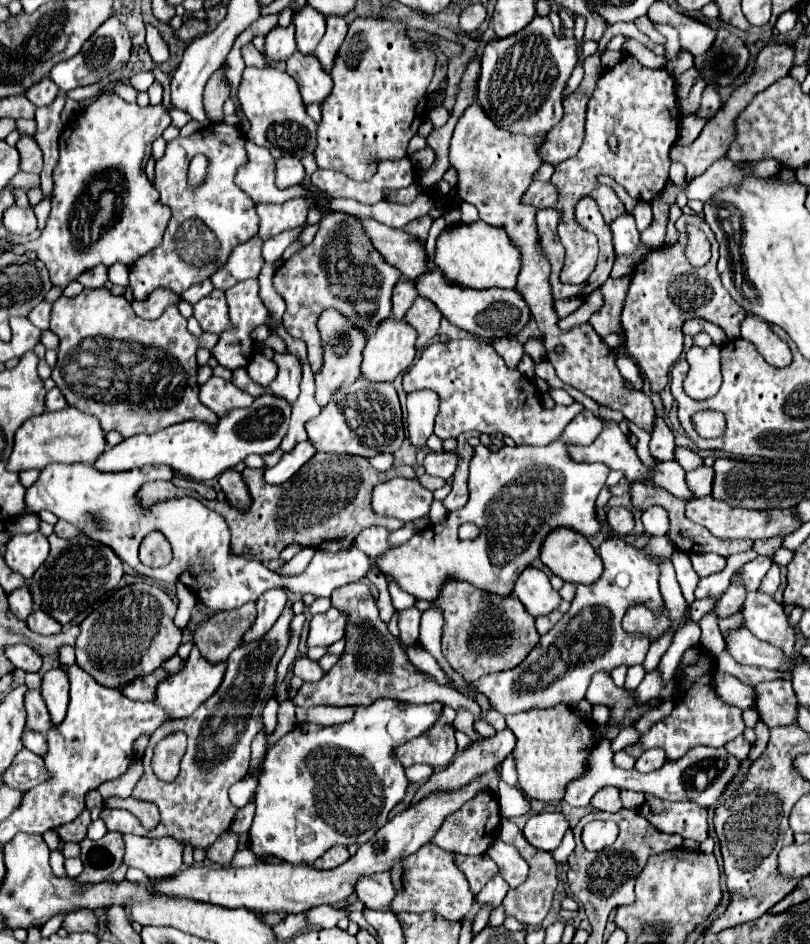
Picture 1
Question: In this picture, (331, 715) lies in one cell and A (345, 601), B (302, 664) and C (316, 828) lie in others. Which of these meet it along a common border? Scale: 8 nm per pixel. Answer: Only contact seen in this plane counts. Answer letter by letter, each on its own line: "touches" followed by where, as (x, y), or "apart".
A: touches (326, 705)
B: apart
C: touches (329, 725)

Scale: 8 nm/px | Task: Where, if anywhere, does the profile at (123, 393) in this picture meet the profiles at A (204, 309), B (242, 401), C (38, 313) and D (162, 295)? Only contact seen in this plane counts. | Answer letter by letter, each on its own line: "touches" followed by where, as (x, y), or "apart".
A: touches (211, 332)
B: touches (204, 404)
C: touches (49, 316)
D: touches (149, 319)

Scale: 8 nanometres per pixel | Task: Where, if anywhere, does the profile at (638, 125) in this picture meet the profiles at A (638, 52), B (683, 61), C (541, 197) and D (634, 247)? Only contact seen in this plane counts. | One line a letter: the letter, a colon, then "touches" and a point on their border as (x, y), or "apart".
A: touches (641, 64)
B: touches (669, 73)
C: touches (555, 190)
D: touches (617, 217)

